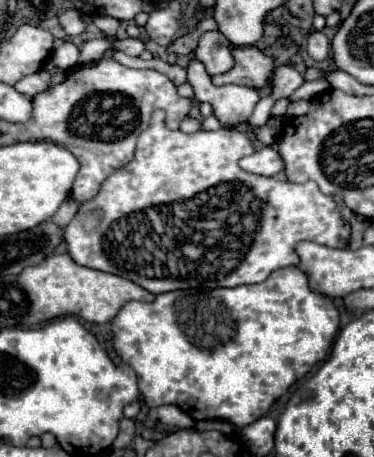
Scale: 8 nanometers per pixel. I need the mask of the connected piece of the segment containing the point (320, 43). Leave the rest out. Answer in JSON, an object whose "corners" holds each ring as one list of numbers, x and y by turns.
{"corners":[[322,31,312,33,312,57,314,59,326,59,330,53,330,41]]}

